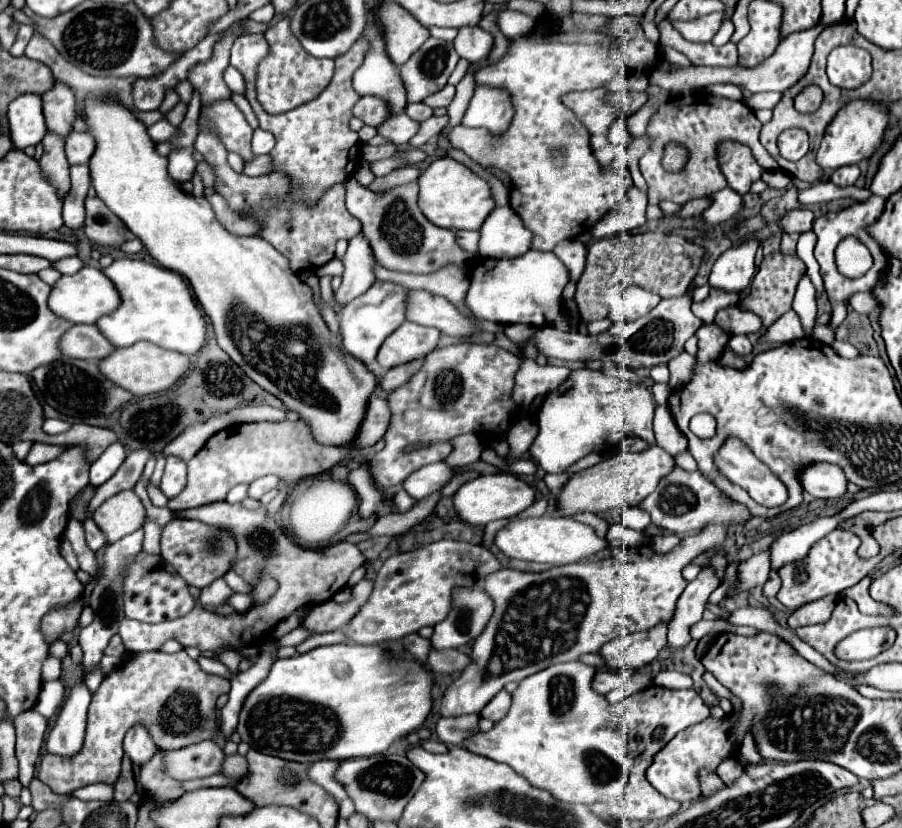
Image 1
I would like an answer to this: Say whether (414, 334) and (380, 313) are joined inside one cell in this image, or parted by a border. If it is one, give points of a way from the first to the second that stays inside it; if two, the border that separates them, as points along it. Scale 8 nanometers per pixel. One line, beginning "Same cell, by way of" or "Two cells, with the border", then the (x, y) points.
Two cells, with the border (375, 365), (378, 352), (380, 351), (381, 345), (385, 342), (385, 339), (388, 339), (389, 335), (392, 335), (393, 331), (396, 331), (406, 320)

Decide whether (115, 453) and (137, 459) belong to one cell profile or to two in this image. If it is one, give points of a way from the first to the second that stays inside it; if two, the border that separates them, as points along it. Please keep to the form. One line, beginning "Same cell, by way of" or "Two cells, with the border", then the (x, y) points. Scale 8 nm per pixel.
Two cells, with the border (95, 488), (104, 485), (115, 475), (117, 469), (121, 467), (123, 461), (127, 458), (129, 451)

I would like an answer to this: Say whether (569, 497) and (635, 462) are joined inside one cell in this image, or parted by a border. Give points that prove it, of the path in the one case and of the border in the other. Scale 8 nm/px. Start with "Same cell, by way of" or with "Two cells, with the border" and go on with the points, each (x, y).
Same cell, by way of (604, 488)

